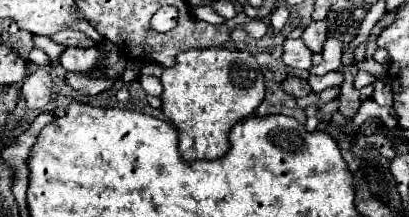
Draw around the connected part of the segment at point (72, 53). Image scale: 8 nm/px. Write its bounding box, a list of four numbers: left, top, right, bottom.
[61,47,105,73]

